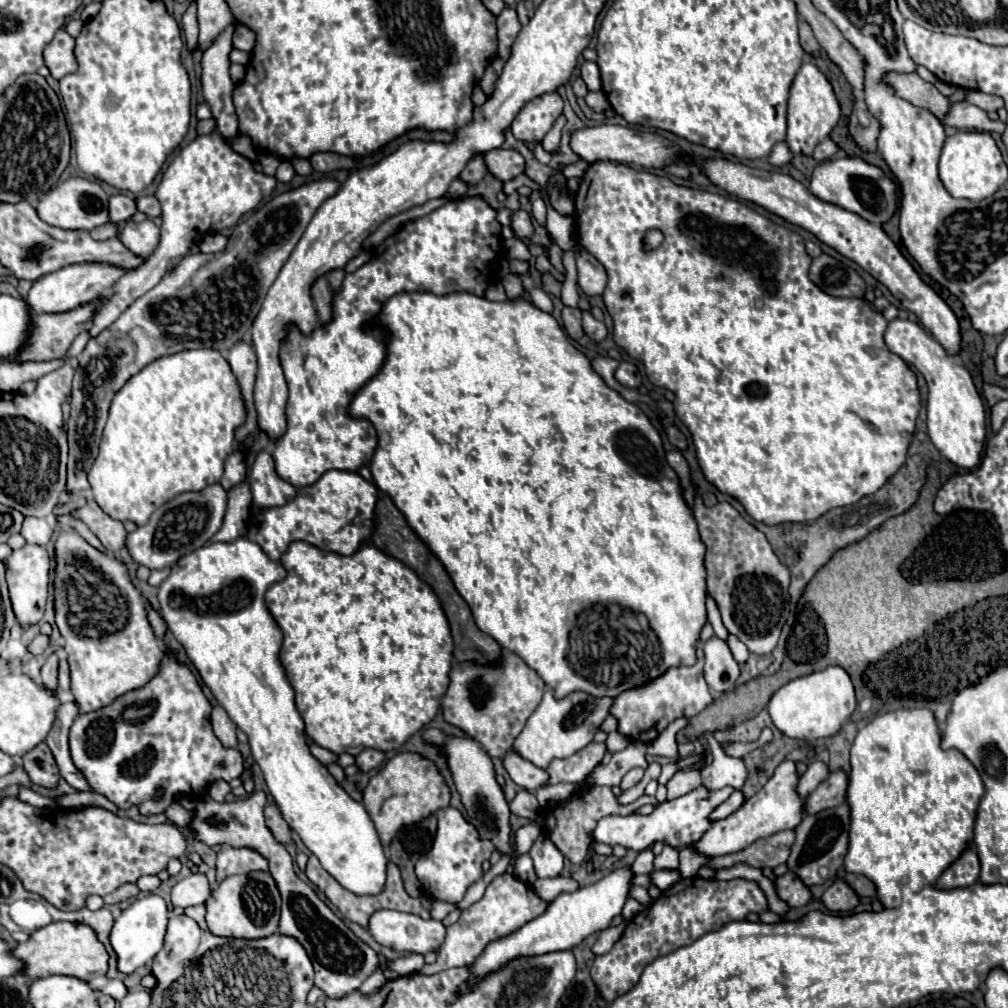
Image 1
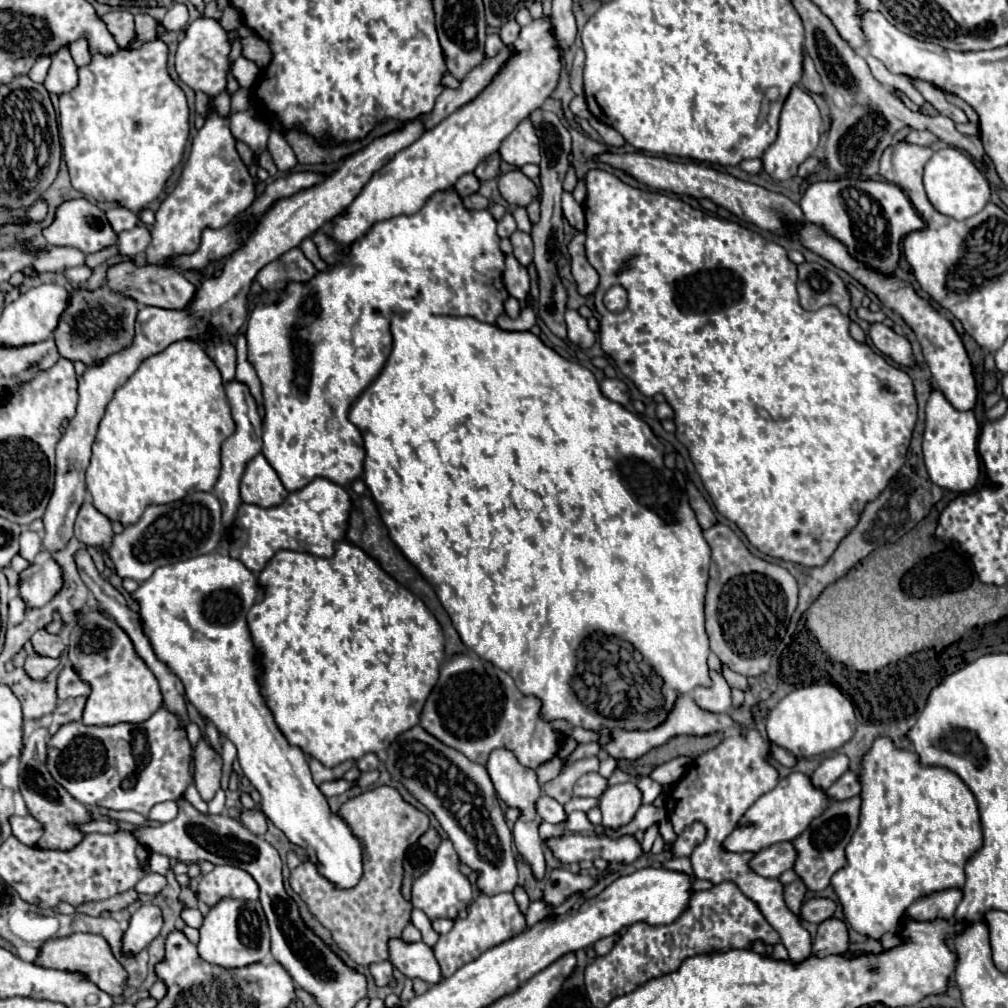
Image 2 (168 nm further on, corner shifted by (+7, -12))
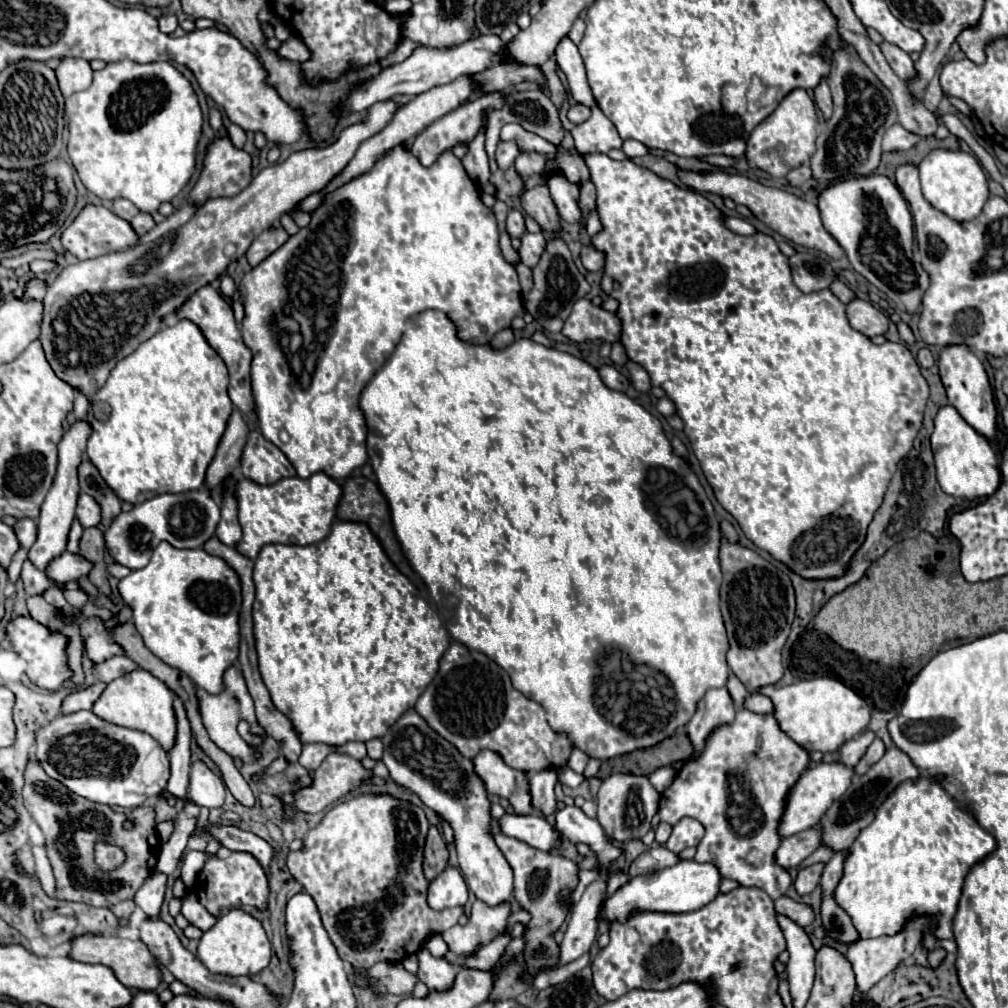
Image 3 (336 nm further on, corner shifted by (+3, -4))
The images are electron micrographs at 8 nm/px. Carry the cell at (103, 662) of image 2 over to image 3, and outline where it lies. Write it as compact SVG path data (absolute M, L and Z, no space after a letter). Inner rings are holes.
M140 668L110 682L94 704L92 712L110 724L150 734L166 752L170 752L176 740L176 714L172 702L174 694L170 692L170 688L166 688L166 684L162 684L156 676L150 676L150 672Z

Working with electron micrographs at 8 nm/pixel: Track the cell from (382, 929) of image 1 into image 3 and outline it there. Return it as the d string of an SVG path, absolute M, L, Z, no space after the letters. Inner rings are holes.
M426 948L418 952L418 962L420 962L420 982L424 982L432 992L450 990L456 974L460 972L458 966L452 966L444 958L434 958Z

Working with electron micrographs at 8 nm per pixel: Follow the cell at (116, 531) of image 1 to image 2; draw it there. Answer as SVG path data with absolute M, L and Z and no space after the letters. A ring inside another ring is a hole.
M84 502L76 518L74 536L86 546L92 546L98 550L110 550L114 532L112 532L110 520L102 516L90 502Z

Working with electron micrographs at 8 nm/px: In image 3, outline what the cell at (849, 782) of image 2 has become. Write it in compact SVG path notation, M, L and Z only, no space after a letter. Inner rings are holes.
M876 738L876 740L870 744L870 748L868 748L866 756L864 756L864 758L860 760L860 764L854 768L854 770L856 770L856 774L858 774L858 776L866 774L866 772L868 772L868 768L870 768L872 764L876 764L876 762L884 756L884 752L886 752L884 742L882 742L880 738Z

